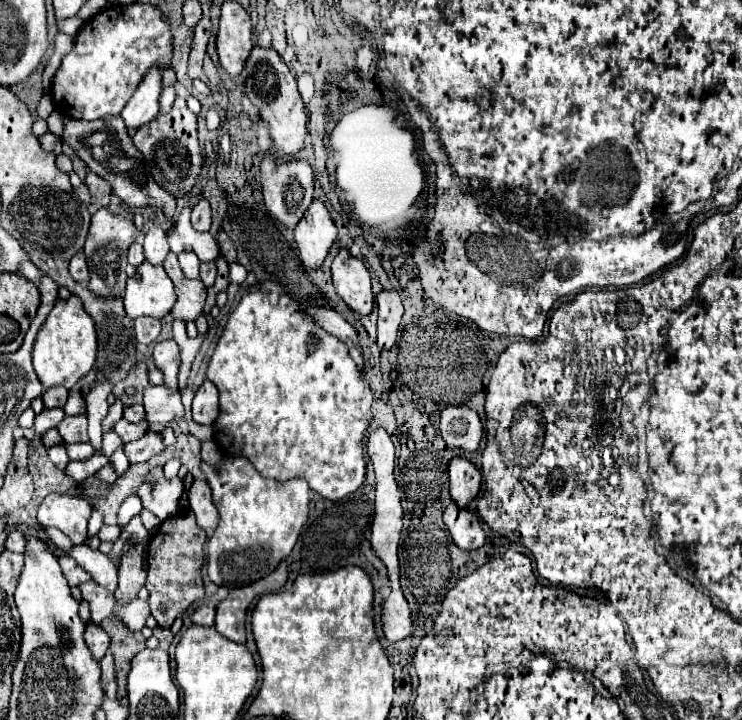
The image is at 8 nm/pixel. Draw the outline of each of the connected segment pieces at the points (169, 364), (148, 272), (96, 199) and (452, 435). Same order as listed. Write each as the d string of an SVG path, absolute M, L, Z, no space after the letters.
M173 339L155 343L153 359L155 359L157 367L159 367L159 369L163 371L163 375L165 375L165 385L177 387L177 371L179 371L179 363L181 363L177 343L175 343Z
M141 263L135 271L135 277L127 279L123 301L125 311L131 319L137 319L141 315L161 319L173 309L177 297L173 283L161 265Z
M91 171L87 173L85 177L85 185L89 187L89 193L91 193L91 203L95 207L107 207L109 205L109 197L111 197L111 187L105 179L93 175Z
M445 407L441 411L441 437L449 447L457 447L463 451L477 451L483 435L483 425L479 415L465 407Z

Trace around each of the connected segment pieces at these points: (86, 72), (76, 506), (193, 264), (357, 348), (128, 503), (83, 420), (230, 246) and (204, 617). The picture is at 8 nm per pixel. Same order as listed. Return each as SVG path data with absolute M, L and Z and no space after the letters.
M131 3L113 5L103 9L99 15L89 19L75 37L73 51L67 53L53 77L53 103L61 115L75 119L101 119L107 115L119 115L127 99L135 93L143 77L151 67L167 69L173 57L173 33L171 25L165 21L161 9L151 3Z
M51 493L39 507L37 521L47 527L57 527L71 539L71 543L81 545L87 535L87 521L91 511L91 505L81 497Z
M181 252L180 254L178 254L178 261L183 273L187 278L199 278L200 261L193 252Z
M307 307L307 313L309 313L327 333L335 335L337 339L341 339L341 341L349 347L351 357L355 359L359 371L363 373L363 371L365 371L365 361L363 361L363 355L361 355L361 345L359 345L359 339L357 339L357 331L355 331L339 313L335 313L333 309Z
M135 495L127 497L127 499L123 501L123 505L119 507L119 511L117 511L117 525L123 529L123 527L139 513L139 509L141 509L139 497L135 497Z
M73 415L73 417L65 417L59 423L59 433L63 437L63 443L87 443L87 415Z
M222 229L219 231L219 244L220 249L228 263L236 262L237 250L234 243L231 241L229 235Z
M199 605L193 613L191 613L191 621L195 625L205 625L211 627L215 623L215 609L211 605Z

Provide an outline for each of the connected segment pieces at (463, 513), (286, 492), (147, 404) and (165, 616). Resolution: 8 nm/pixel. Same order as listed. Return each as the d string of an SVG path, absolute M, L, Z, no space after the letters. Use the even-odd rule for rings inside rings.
M449 503L443 511L443 523L449 529L453 543L463 551L479 549L485 543L485 533L479 519L469 509L459 509L455 503Z
M223 455L217 467L201 465L203 473L213 491L213 505L219 511L219 525L211 539L207 541L209 549L209 577L215 585L223 587L243 587L271 573L295 547L297 537L307 521L309 513L309 485L303 479L289 479L285 483L275 479L265 479L243 455Z
M165 385L147 387L143 391L143 407L147 423L169 423L173 419L183 419L185 415L179 391L171 391Z
M191 511L183 517L169 517L151 537L147 551L147 583L151 583L151 587L147 589L149 589L151 615L157 619L159 627L171 627L171 623L177 617L181 617L193 601L203 599L205 591L203 591L201 567L203 567L205 541L207 535L201 527L197 527L195 515ZM195 551L201 551L201 555L197 555Z

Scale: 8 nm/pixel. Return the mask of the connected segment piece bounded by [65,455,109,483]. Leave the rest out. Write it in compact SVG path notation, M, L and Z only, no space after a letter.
M91 457L91 459L85 459L85 461L69 461L67 467L65 467L65 473L77 481L77 483L83 483L85 479L89 479L91 475L95 475L105 463L109 463L109 457Z

